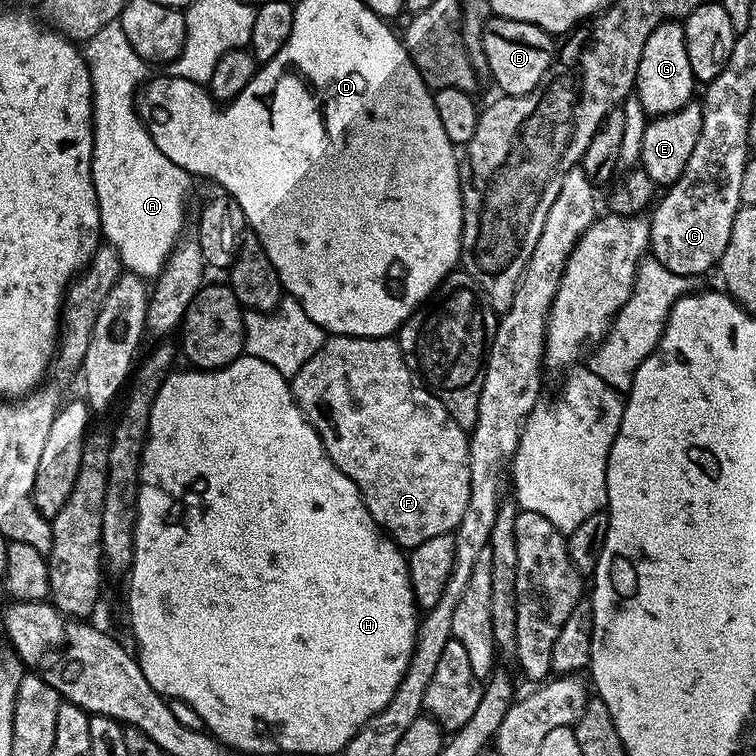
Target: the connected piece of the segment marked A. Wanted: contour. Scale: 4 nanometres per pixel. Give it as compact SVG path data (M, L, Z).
M119 22L110 26L102 26L98 34L94 34L87 40L82 48L84 60L88 63L90 70L90 82L92 83L92 177L94 178L94 190L98 198L98 210L100 211L100 230L107 247L115 248L116 253L120 256L121 265L127 271L135 273L136 276L145 278L155 278L159 276L168 260L168 256L174 250L174 246L182 239L184 228L184 207L188 204L188 183L190 177L182 166L174 166L158 146L154 146L154 138L150 138L148 127L140 121L140 116L136 112L136 98L142 85L149 79L150 68L143 58L130 46L130 38L126 38L126 30L122 30Z

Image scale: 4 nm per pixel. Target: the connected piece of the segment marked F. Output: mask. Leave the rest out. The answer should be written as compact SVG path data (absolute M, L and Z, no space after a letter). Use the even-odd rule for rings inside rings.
M329 335L323 346L300 370L291 377L292 397L302 410L305 418L312 423L318 438L322 438L322 446L326 446L326 454L338 466L342 474L346 474L358 486L370 514L377 524L400 545L401 549L411 550L422 546L429 538L438 538L438 534L455 533L462 522L462 514L466 514L466 502L470 502L470 450L468 449L469 433L442 406L442 402L418 379L415 372L408 367L400 352L400 345L392 336L334 336Z

